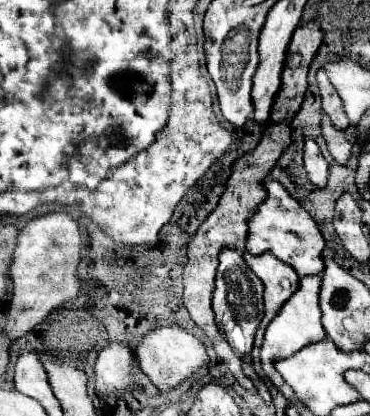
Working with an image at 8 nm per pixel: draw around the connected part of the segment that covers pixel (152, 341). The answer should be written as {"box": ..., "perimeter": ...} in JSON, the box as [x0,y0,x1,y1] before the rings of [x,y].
{"box":[136,326,210,392],"perimeter":[[[162,326],[154,328],[146,334],[146,340],[136,348],[136,360],[142,368],[142,372],[152,380],[152,384],[160,392],[168,392],[170,388],[176,388],[186,378],[190,378],[194,372],[204,368],[210,362],[210,356],[204,348],[204,344],[192,336],[190,332],[178,328],[178,326]]]}

